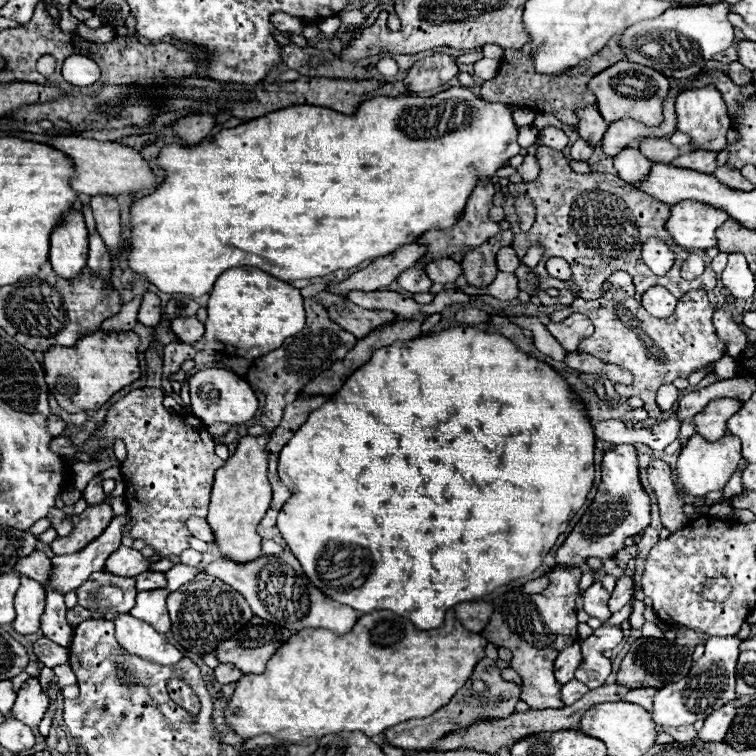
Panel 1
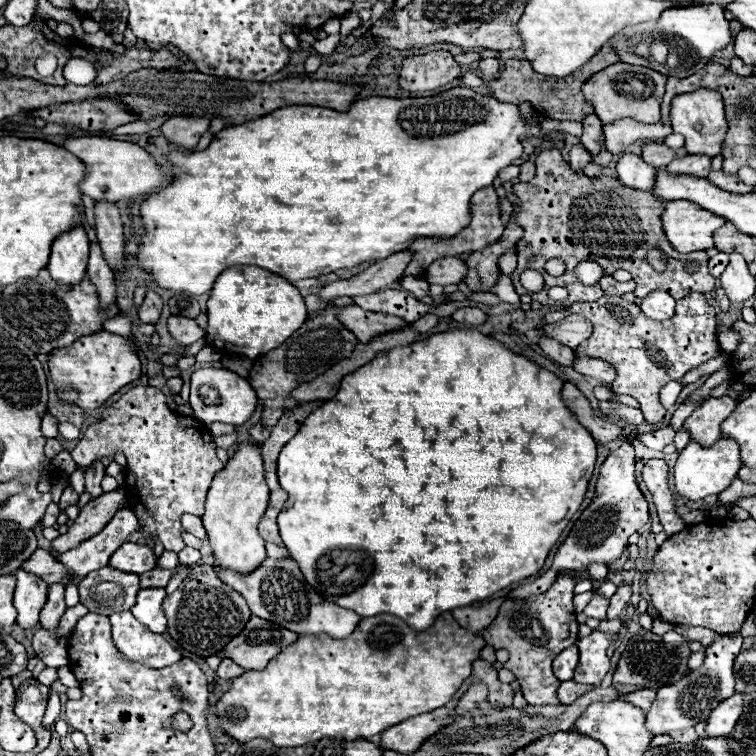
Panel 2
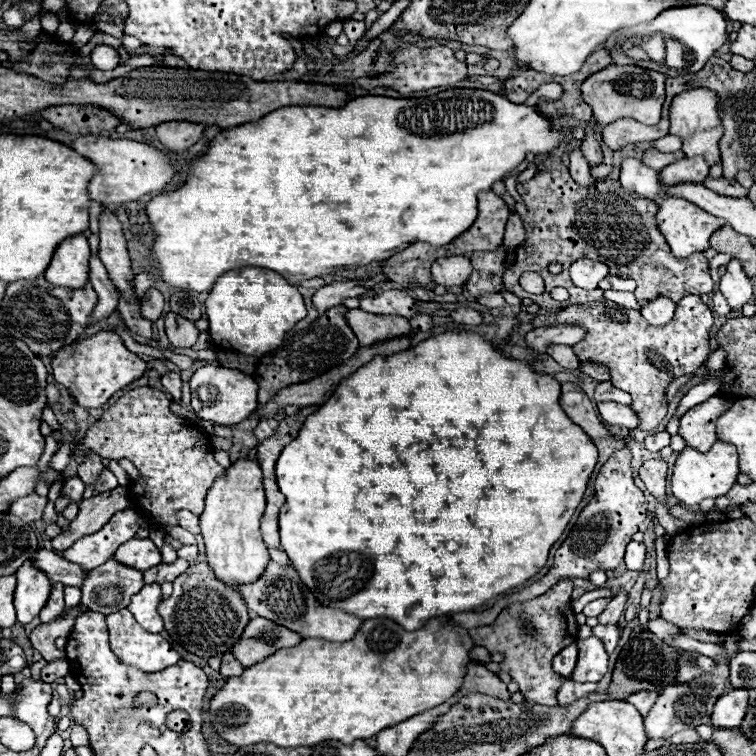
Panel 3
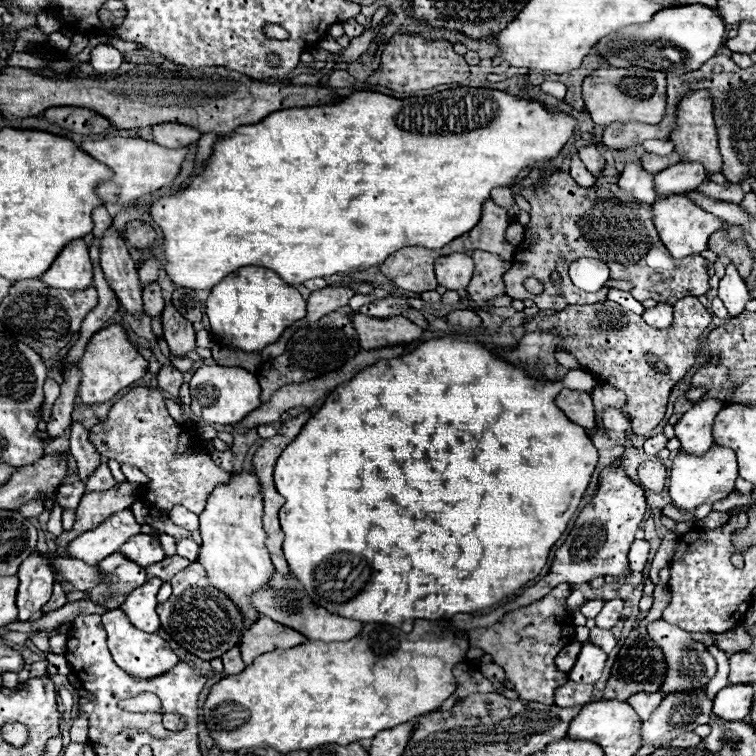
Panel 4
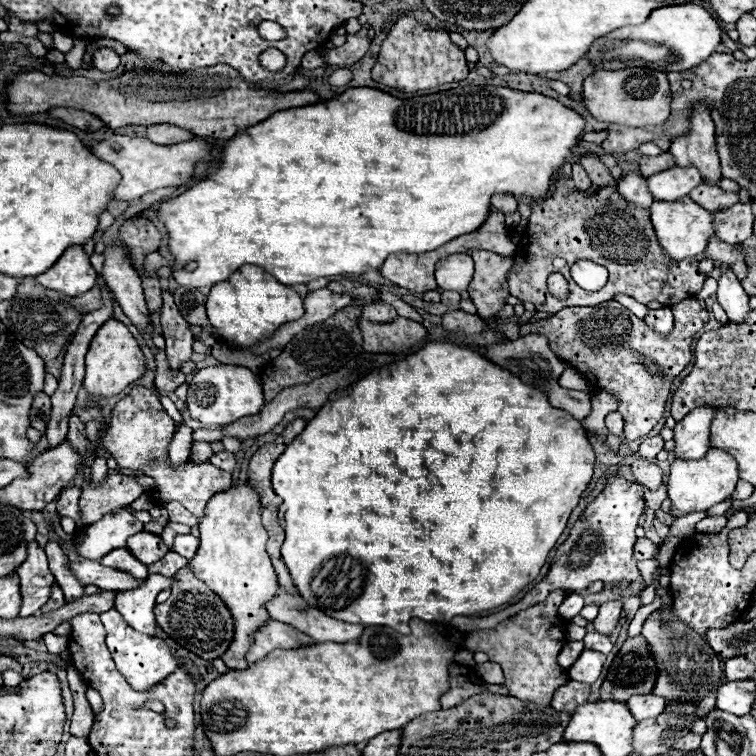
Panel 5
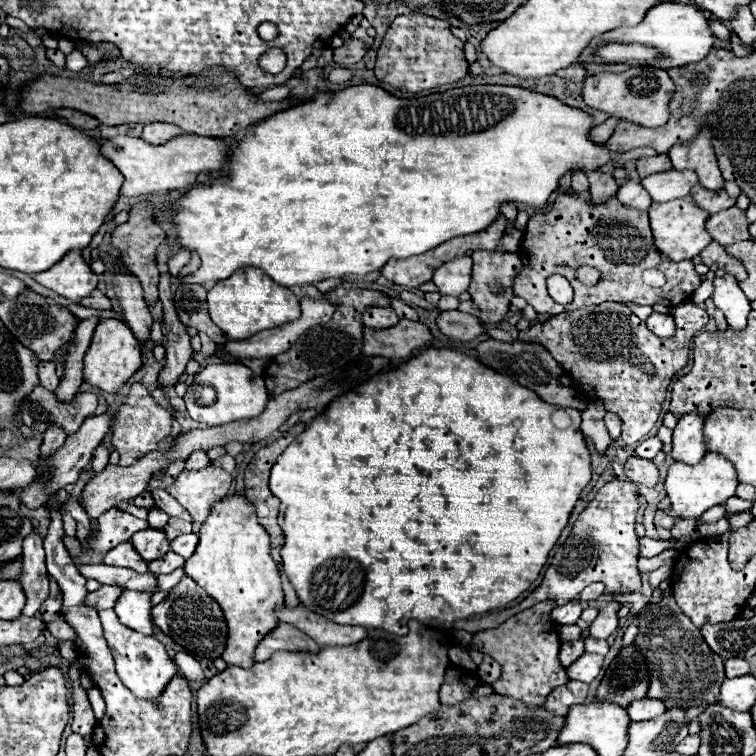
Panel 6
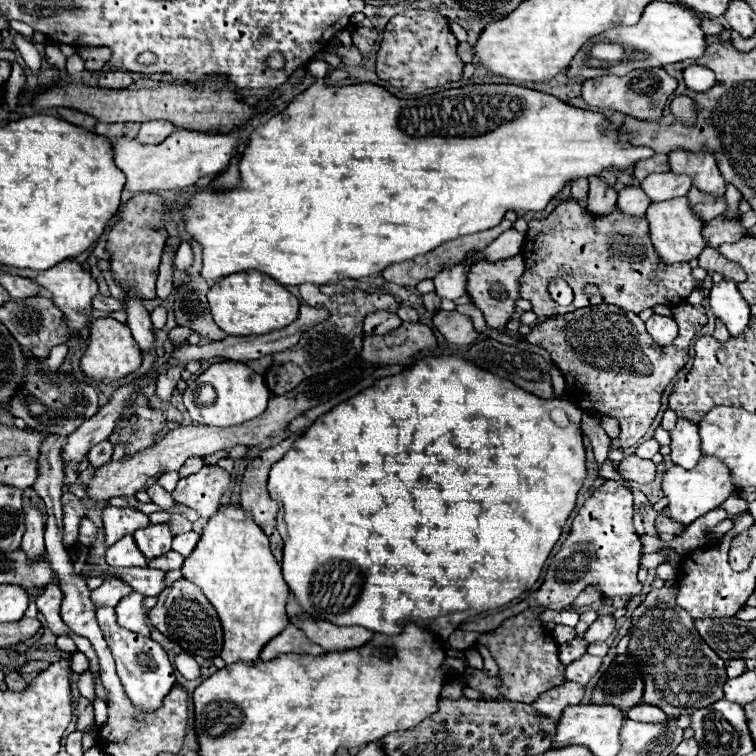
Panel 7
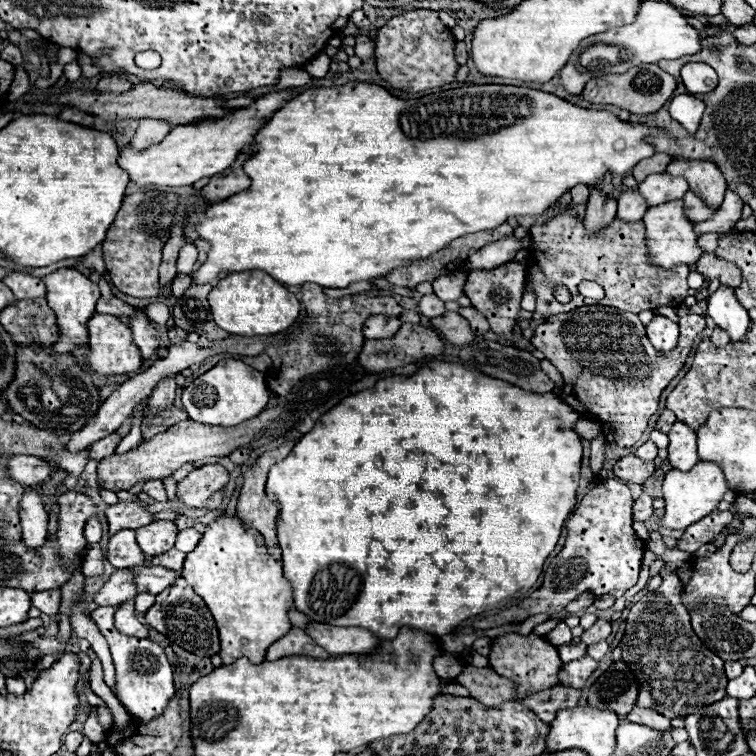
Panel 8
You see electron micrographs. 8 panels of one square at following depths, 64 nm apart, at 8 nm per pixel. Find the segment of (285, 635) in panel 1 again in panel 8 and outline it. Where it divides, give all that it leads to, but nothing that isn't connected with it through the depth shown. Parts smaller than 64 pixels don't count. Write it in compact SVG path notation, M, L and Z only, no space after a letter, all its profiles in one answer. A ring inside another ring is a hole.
M292 626L290 632L286 636L282 636L280 640L276 640L268 650L266 650L266 660L278 660L284 656L314 656L314 658L328 658L330 654L324 648L318 648L318 644L314 644L314 640L310 640L310 636L306 636L306 632L302 628Z

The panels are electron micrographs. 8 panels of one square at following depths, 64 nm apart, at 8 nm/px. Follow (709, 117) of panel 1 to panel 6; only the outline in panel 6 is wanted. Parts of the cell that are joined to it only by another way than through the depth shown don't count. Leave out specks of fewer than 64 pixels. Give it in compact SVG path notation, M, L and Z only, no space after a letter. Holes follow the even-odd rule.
M702 124L702 130L692 142L686 144L674 144L668 152L672 164L676 170L696 170L698 180L708 190L722 190L724 178L718 170L714 146L712 146L712 134L706 124Z

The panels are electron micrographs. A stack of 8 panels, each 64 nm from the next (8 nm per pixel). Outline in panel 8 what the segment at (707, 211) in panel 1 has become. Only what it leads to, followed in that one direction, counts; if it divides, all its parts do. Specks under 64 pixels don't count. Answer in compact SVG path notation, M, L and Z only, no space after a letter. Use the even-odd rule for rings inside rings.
M672 200L670 204L658 204L654 208L648 208L642 220L646 224L646 246L650 250L652 264L662 268L674 268L678 264L690 266L702 256L702 248L698 246L698 234L694 232L694 222L688 220L682 200Z

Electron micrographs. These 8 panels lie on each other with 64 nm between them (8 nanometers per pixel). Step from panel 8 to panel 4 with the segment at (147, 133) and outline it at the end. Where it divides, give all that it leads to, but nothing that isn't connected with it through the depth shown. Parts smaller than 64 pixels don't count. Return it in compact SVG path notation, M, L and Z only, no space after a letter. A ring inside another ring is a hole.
M166 122L166 124L156 124L152 128L152 136L154 136L154 142L164 148L182 148L182 146L196 144L202 134L192 126Z

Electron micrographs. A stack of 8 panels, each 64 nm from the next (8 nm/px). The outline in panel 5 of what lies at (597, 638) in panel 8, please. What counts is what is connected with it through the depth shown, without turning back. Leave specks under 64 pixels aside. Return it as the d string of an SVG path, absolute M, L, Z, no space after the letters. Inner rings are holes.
M610 600L610 602L602 604L600 612L598 612L596 620L594 620L594 628L600 634L608 636L616 628L616 624L620 620L620 612L622 612L622 602L620 600Z

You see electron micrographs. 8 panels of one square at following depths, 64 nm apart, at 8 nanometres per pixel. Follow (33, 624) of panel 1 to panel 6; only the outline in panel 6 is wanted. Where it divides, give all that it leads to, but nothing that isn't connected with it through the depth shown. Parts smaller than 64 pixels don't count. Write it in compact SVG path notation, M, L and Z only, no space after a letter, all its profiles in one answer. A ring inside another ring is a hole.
M36 528L30 536L26 536L24 540L24 554L22 554L22 576L20 576L20 584L24 588L26 594L26 604L22 610L22 616L36 616L42 600L48 598L48 584L50 584L50 576L46 572L46 560L44 560L44 548L42 548L42 540L36 534Z

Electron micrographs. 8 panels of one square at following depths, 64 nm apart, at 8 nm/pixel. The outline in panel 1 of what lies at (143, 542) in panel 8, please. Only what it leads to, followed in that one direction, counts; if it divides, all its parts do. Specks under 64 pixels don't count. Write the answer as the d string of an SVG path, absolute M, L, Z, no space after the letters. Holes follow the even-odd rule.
M118 548L118 552L114 552L114 556L110 556L110 560L106 560L106 572L114 574L114 576L124 576L124 578L132 578L138 576L142 572L146 572L150 568L150 560L144 558L138 550L132 548Z

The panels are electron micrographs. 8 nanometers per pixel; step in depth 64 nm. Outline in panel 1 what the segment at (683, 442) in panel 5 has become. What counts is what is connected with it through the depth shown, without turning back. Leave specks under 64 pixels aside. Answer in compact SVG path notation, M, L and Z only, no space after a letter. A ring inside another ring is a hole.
M738 398L712 400L702 412L698 412L694 416L694 424L698 428L698 434L702 434L710 442L720 440L726 434L728 418L734 416L742 406L744 406L744 402Z

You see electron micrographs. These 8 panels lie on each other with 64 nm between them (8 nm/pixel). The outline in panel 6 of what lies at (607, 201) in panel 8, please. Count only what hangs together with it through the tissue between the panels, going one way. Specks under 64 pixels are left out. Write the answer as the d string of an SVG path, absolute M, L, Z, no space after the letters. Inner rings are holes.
M598 168L598 170L588 170L586 176L590 178L590 198L594 202L602 202L602 200L616 194L618 184L610 174L606 174Z

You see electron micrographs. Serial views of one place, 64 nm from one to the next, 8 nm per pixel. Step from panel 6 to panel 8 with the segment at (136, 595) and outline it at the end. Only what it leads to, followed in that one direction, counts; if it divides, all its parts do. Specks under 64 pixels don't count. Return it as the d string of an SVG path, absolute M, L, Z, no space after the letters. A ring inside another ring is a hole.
M134 598L122 602L116 608L114 614L114 624L120 632L128 634L128 636L136 636L136 638L148 638L148 628L144 624L140 624L140 620L136 618L136 608L134 608Z

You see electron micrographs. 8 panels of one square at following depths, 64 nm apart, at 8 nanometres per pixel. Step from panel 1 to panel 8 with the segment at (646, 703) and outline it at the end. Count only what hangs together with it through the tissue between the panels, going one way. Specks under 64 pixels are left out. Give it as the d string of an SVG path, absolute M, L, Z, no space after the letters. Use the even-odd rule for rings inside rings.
M634 708L634 710L626 716L626 720L636 722L636 724L646 724L646 726L650 726L650 728L658 728L660 732L670 730L670 718L662 716L660 712L650 710L650 708Z

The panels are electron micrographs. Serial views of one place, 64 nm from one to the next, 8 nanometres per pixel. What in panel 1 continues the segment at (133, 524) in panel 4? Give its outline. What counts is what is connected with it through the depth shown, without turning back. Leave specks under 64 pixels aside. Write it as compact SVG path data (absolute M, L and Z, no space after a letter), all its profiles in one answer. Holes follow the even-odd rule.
M128 514L112 518L106 532L98 536L98 540L90 542L82 552L70 554L70 556L52 556L52 572L48 584L44 584L46 592L60 592L68 594L76 588L80 588L92 572L104 570L106 558L120 546L122 540L122 528L130 524Z

